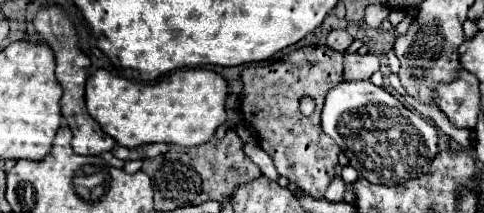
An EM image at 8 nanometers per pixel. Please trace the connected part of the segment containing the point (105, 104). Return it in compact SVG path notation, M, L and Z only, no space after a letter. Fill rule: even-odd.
M98 69L86 81L88 113L100 123L106 135L128 149L146 143L176 143L194 147L214 137L214 131L228 121L224 101L226 79L208 69L178 69L158 83L132 83Z

